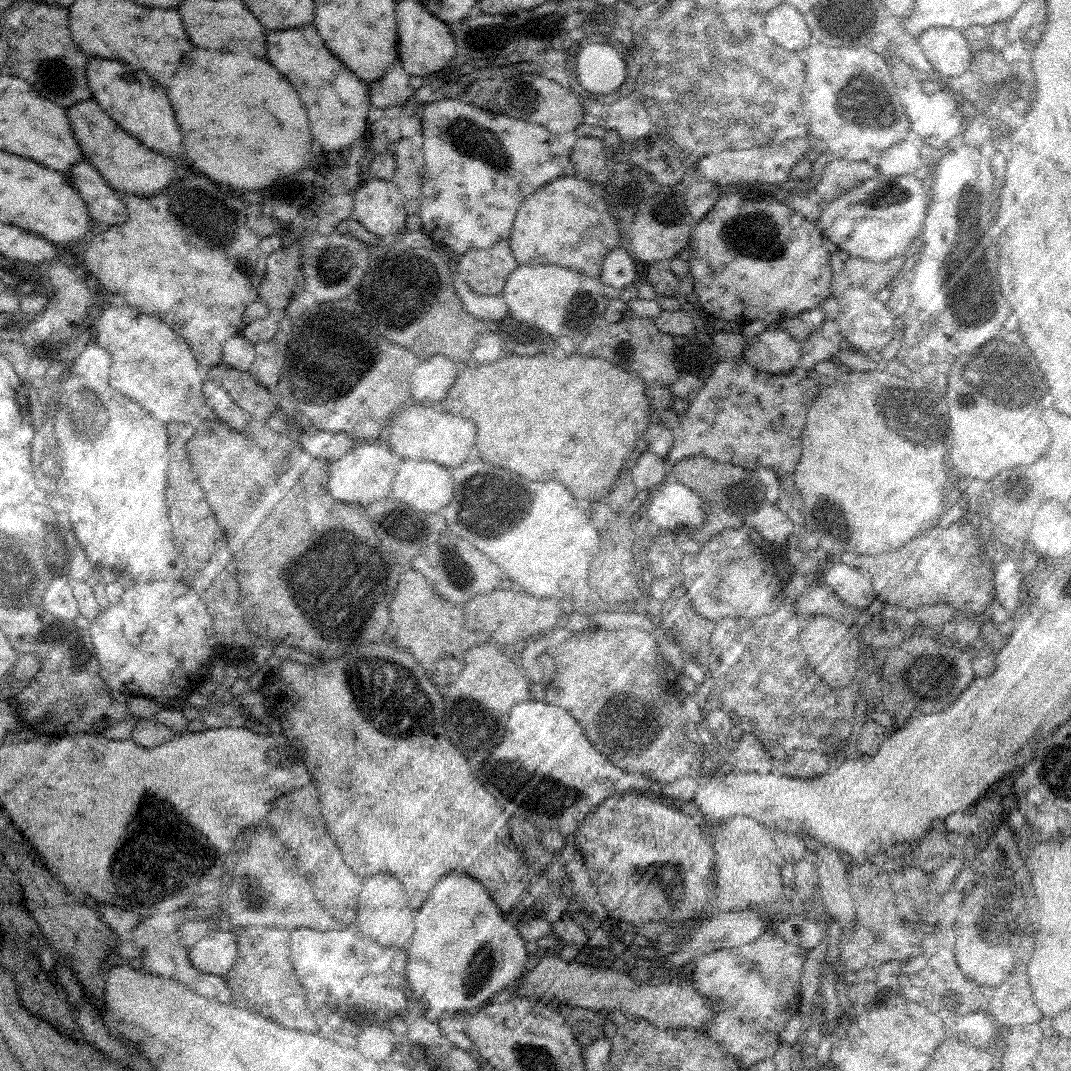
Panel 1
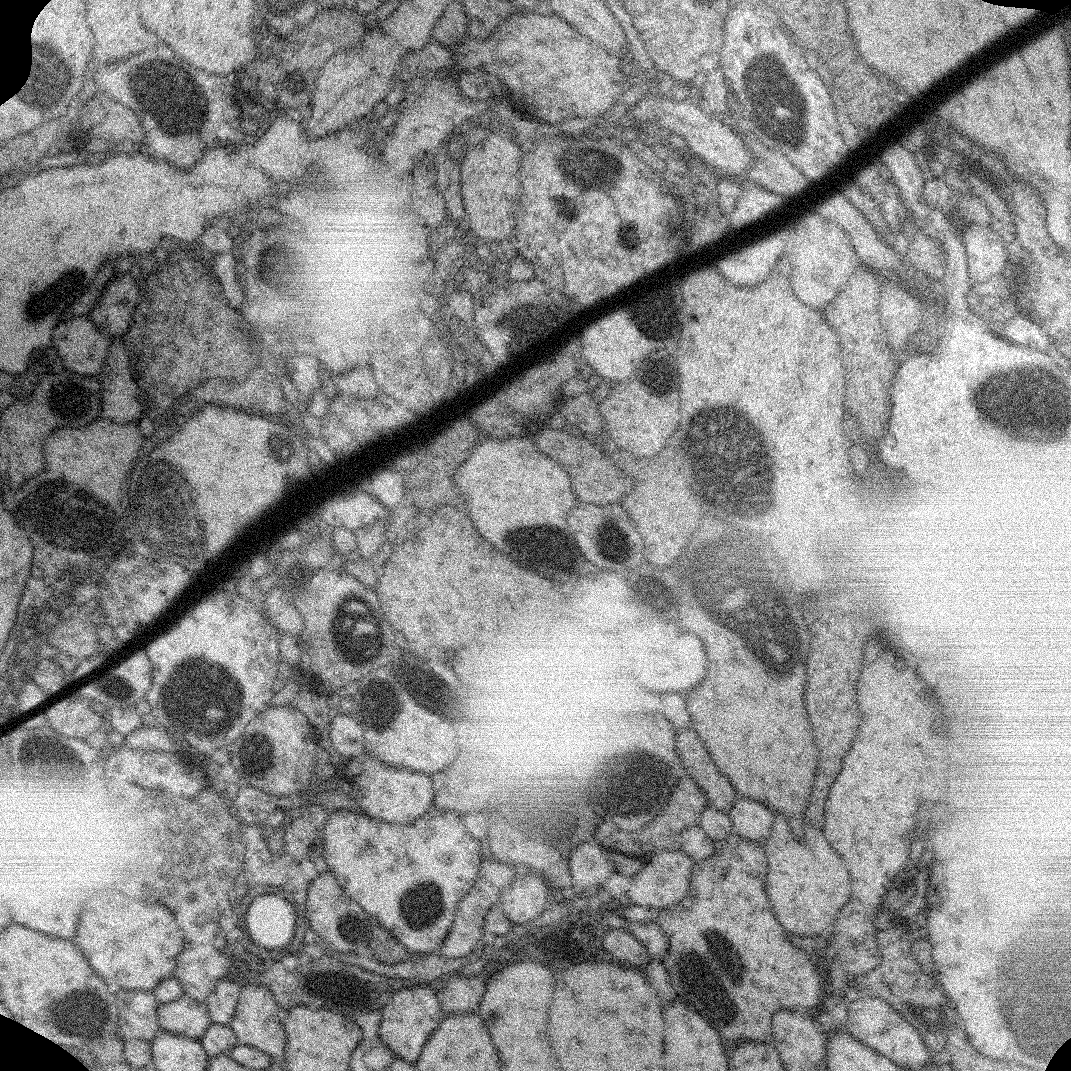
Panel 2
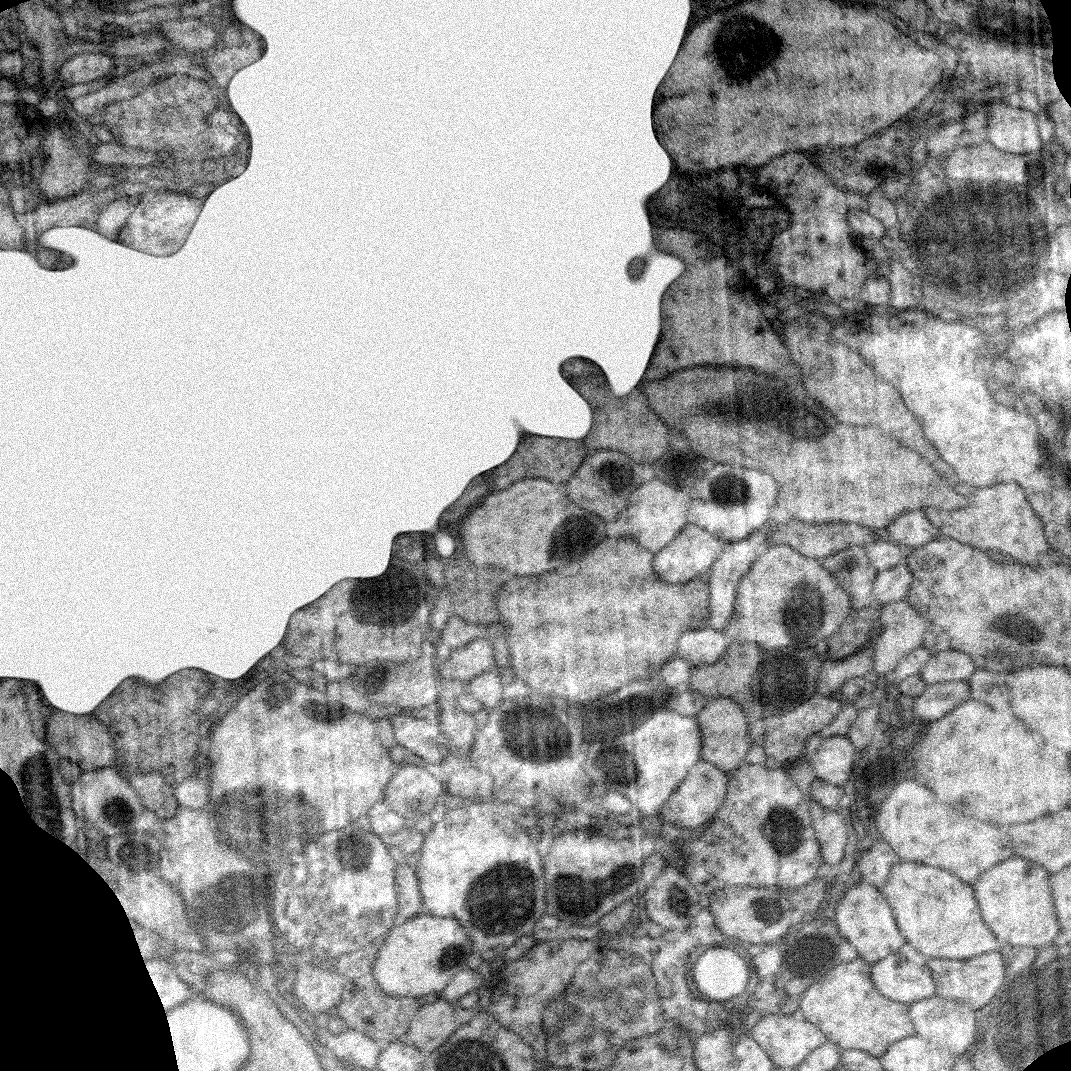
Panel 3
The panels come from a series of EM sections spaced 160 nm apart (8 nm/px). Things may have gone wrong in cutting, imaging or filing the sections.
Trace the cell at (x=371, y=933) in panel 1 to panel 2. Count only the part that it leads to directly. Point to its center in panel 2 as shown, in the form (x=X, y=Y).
(x=823, y=260)

